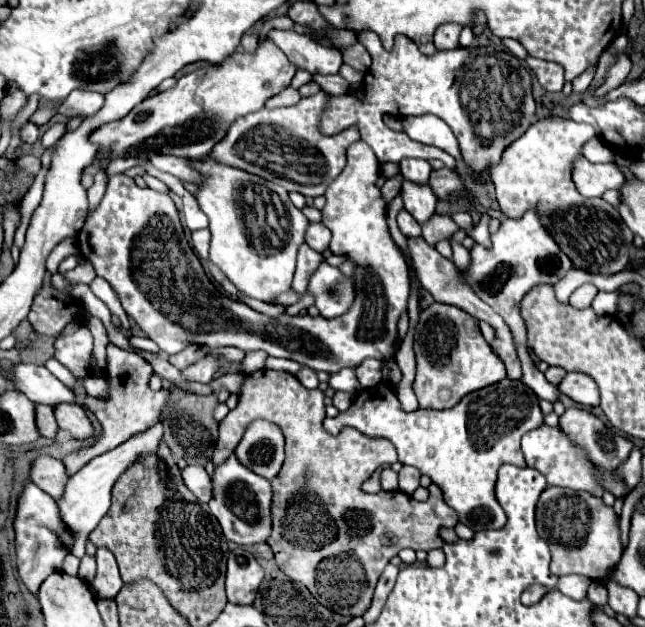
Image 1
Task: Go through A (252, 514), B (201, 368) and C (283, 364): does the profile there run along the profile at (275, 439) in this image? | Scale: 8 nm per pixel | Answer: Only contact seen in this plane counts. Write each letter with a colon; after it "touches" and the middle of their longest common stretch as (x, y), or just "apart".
A: touches (248, 468)
B: apart
C: apart

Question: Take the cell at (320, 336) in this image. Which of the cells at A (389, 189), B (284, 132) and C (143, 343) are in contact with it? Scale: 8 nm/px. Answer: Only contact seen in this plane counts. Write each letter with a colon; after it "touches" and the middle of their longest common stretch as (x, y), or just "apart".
A: touches (382, 197)
B: touches (344, 166)
C: touches (152, 341)

